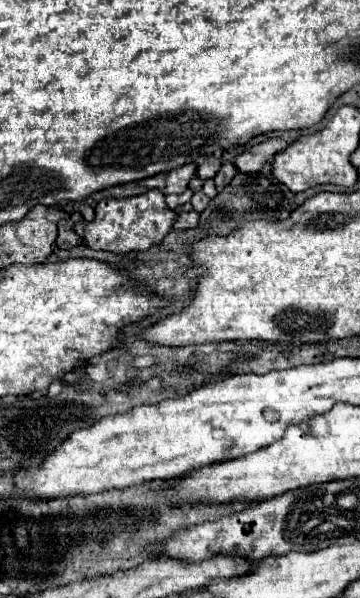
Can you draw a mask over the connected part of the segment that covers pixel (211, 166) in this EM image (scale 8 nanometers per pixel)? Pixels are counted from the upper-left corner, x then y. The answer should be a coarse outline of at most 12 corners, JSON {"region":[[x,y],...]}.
{"region":[[210,156],[198,166],[196,176],[206,180],[214,178],[220,162]]}

